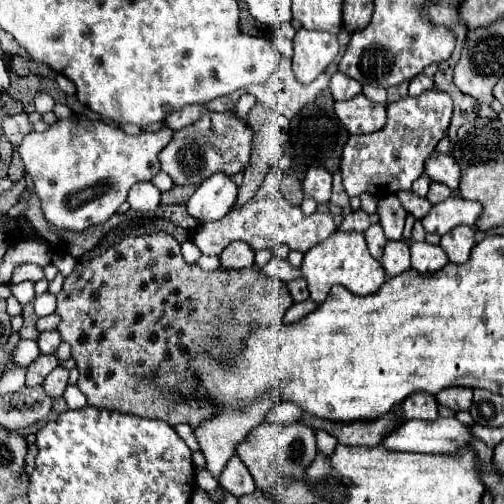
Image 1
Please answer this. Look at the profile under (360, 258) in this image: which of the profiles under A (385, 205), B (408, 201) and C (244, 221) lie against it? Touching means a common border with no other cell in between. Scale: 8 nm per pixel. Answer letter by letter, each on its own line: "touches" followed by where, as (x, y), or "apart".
A: apart
B: apart
C: touches (320, 242)

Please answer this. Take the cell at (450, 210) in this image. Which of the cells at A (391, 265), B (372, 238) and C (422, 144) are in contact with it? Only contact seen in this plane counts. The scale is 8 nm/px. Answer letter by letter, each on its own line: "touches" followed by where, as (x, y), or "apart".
A: apart
B: apart
C: apart

